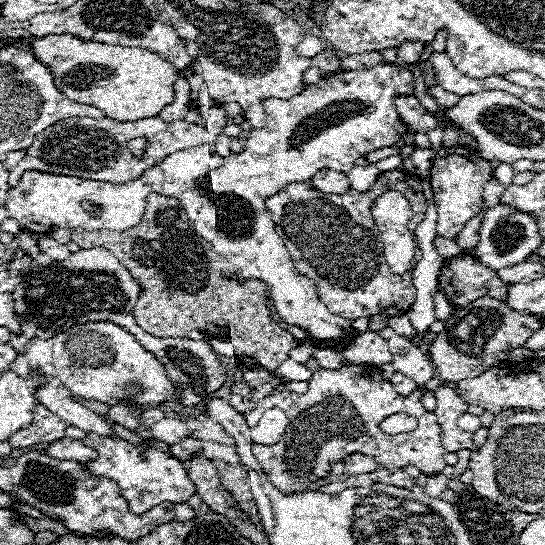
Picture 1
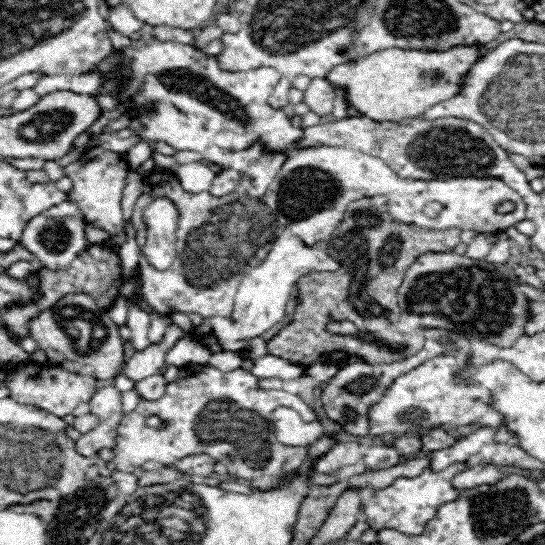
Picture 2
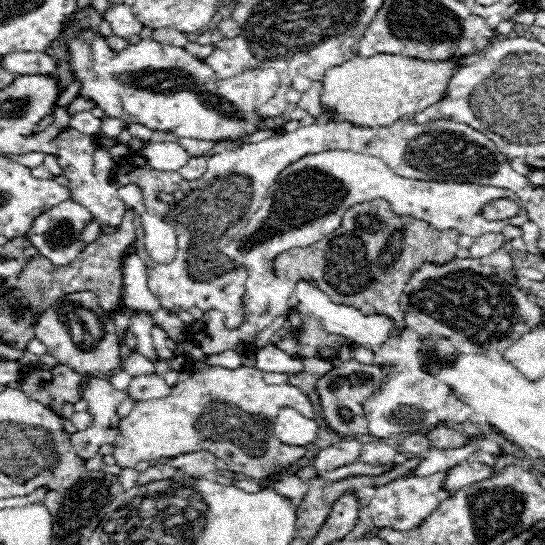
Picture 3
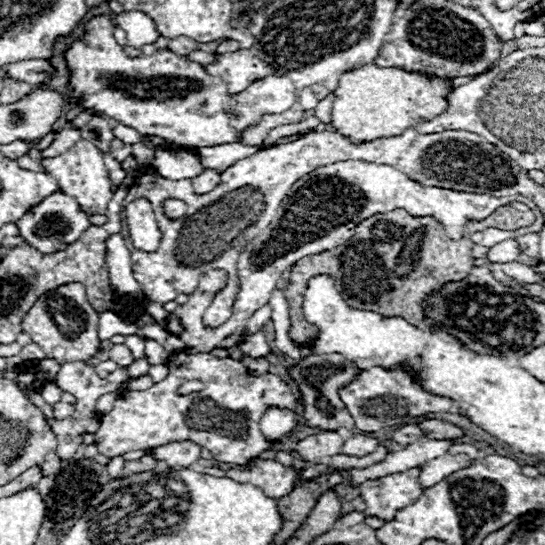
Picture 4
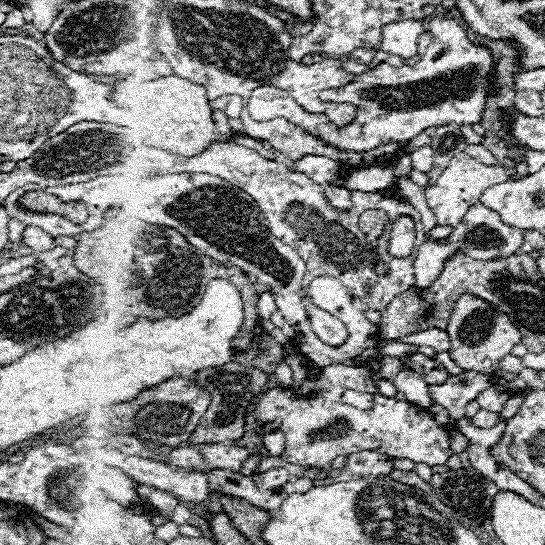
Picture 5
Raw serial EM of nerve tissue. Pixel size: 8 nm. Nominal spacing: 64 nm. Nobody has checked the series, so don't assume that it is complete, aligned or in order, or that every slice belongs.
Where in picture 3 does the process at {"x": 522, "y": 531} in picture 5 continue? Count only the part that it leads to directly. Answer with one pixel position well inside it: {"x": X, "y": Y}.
{"x": 9, "y": 540}

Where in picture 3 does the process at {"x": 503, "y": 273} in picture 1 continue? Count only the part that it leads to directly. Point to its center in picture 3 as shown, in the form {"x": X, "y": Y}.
{"x": 6, "y": 271}

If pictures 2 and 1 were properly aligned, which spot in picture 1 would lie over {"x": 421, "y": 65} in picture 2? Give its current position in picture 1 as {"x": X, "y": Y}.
{"x": 108, "y": 64}

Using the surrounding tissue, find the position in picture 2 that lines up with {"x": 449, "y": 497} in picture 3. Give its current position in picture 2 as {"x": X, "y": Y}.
{"x": 448, "y": 500}

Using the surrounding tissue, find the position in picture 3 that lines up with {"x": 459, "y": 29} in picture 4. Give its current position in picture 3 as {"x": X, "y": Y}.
{"x": 445, "y": 20}

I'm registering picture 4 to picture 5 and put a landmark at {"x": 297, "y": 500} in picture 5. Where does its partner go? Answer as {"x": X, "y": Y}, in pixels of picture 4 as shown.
{"x": 245, "y": 489}

